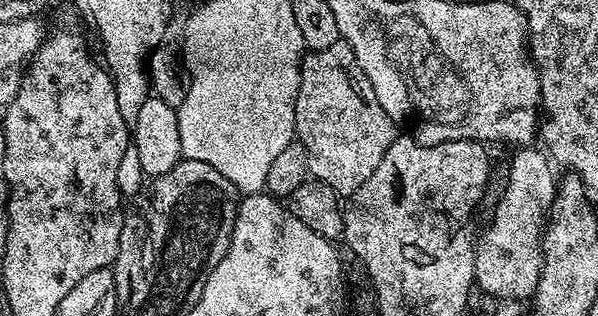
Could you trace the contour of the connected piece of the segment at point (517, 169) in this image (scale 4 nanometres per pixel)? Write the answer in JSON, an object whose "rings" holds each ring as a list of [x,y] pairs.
{"rings":[[[519,148],[515,155],[511,158],[511,163],[507,166],[507,187],[503,190],[503,195],[499,198],[499,203],[495,206],[495,215],[491,218],[491,223],[487,226],[487,231],[482,231],[481,237],[478,239],[475,247],[475,286],[478,289],[483,289],[485,293],[492,294],[493,297],[499,298],[495,300],[527,300],[534,295],[539,277],[543,271],[543,235],[545,227],[549,222],[549,215],[551,213],[551,206],[555,202],[555,192],[557,189],[557,177],[555,178],[556,167],[553,165],[552,159],[548,157],[542,149],[531,150],[535,148]]]}

